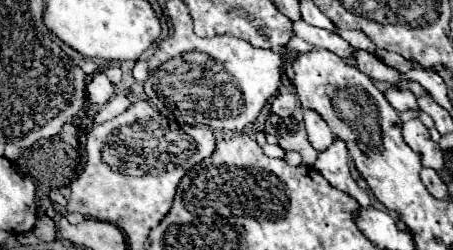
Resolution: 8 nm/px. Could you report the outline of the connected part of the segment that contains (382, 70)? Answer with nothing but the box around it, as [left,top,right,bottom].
[351,49,427,97]

